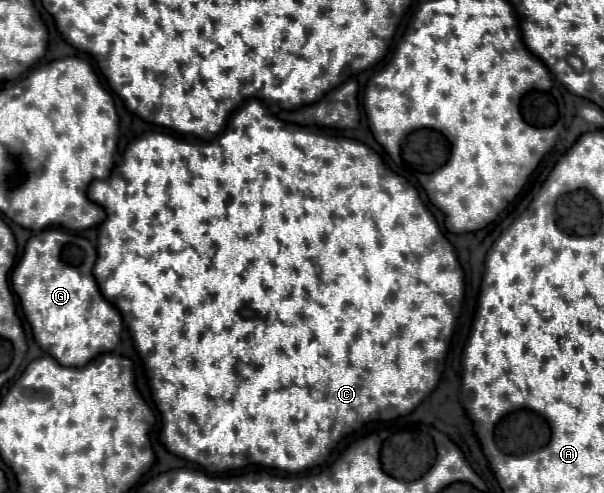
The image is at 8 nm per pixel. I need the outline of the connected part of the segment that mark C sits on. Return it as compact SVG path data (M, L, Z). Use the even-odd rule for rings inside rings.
M257 99L235 111L227 125L229 129L217 139L203 143L187 143L185 137L179 135L146 133L130 144L109 179L91 183L91 201L107 211L99 229L99 257L93 275L103 297L121 311L135 339L155 405L161 413L161 441L171 453L197 463L205 471L265 465L299 473L323 465L335 443L343 435L361 429L367 421L407 415L407 411L413 411L415 403L435 387L435 367L447 351L455 325L453 303L463 301L463 269L449 239L441 233L433 213L419 197L417 187L385 167L381 155L371 147L345 137L333 139L297 123L289 123L287 127L285 121L269 115Z

